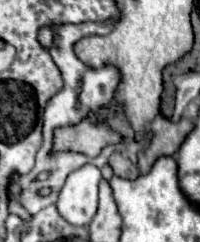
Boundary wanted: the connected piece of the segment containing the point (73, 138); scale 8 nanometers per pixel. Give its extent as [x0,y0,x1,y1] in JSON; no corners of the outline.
[54,120,118,156]

